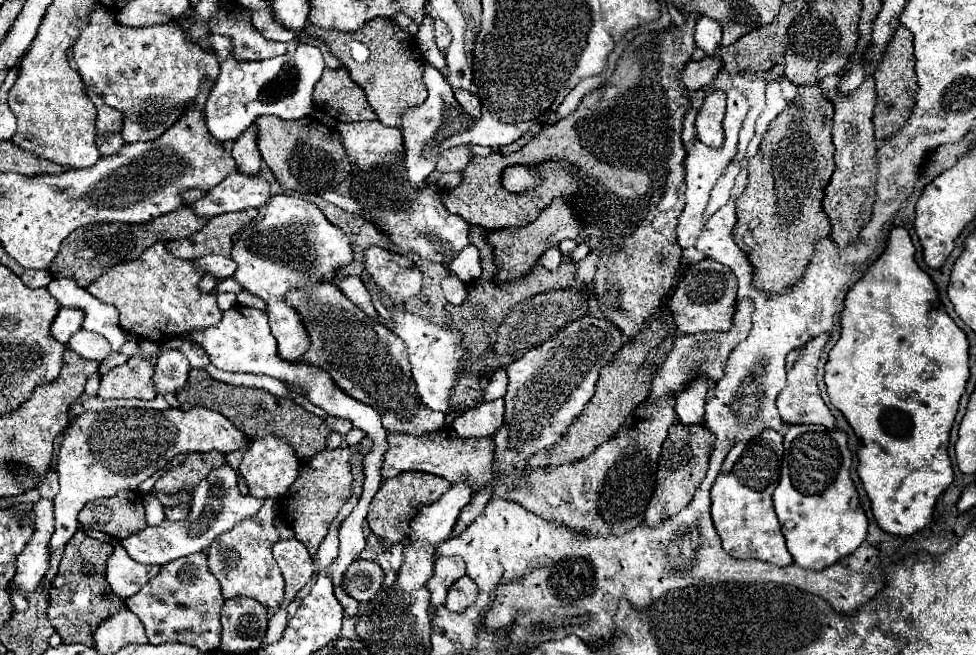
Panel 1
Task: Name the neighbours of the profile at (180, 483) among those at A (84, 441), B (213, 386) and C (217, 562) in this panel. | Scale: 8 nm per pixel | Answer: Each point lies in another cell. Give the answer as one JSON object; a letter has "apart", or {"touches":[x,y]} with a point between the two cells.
{"A":{"touches":[207,451]},"B":"apart","C":"apart"}

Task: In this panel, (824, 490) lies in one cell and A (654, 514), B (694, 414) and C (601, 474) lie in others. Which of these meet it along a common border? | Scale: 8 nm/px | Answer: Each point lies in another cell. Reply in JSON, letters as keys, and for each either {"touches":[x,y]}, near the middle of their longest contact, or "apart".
{"A":"apart","B":"apart","C":"apart"}

